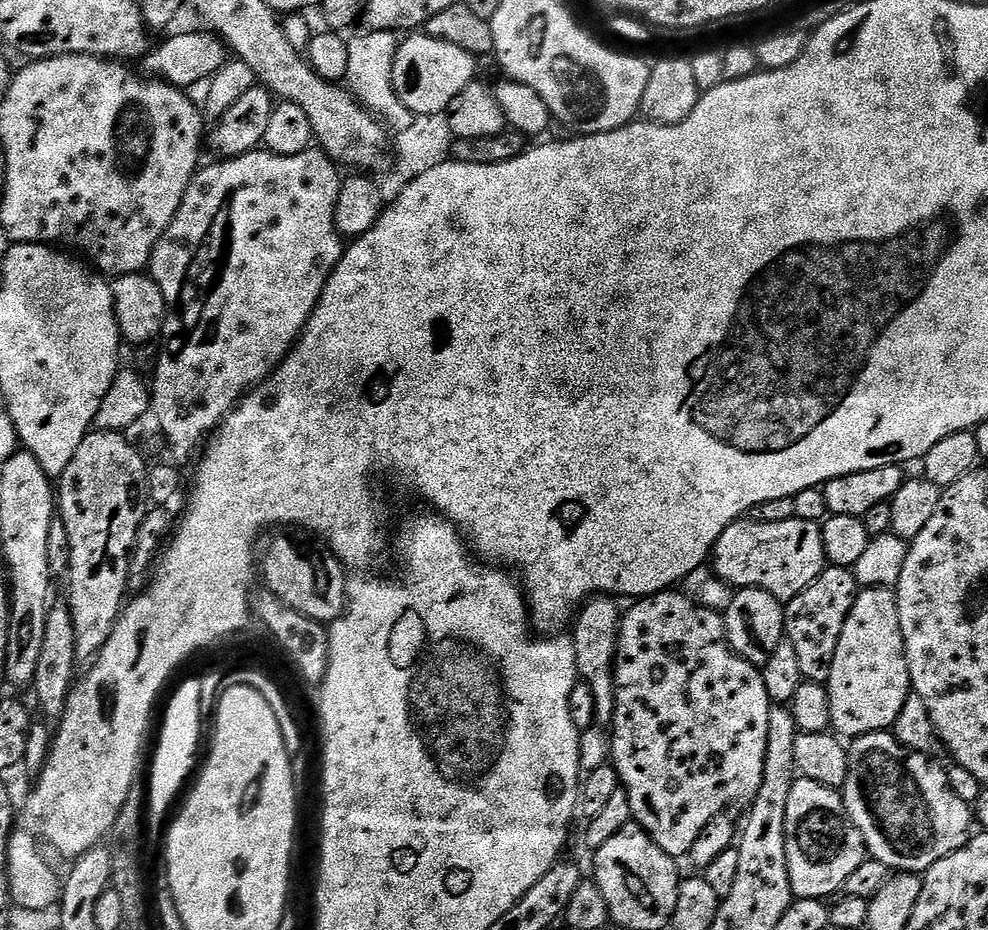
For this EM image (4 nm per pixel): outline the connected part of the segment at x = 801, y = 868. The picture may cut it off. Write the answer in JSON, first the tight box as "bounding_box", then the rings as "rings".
{"bounding_box":[786,779,865,900],"rings":[[[796,779],[790,790],[790,802],[786,802],[786,862],[793,897],[797,900],[835,897],[865,859],[864,839],[848,816],[843,795],[813,780]]]}

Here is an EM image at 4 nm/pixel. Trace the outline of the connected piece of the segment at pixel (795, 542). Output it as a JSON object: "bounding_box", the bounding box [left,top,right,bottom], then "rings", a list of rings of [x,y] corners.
{"bounding_box":[710,518,826,602],"rings":[[[751,518],[735,520],[720,535],[710,557],[711,567],[733,589],[761,588],[781,602],[794,599],[826,567],[822,546],[822,527],[805,520],[758,522]]]}

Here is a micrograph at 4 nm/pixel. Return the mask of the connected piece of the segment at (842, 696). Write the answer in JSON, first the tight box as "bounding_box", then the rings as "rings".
{"bounding_box":[826,588,912,738],"rings":[[[866,588],[857,595],[846,618],[846,626],[842,626],[842,638],[838,638],[838,650],[834,650],[834,666],[830,666],[830,678],[826,687],[830,694],[832,728],[841,737],[855,738],[891,729],[902,710],[902,702],[906,702],[912,687],[893,589]]]}

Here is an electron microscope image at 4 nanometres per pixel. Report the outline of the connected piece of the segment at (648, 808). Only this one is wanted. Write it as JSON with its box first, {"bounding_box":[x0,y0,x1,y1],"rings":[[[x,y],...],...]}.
{"bounding_box":[610,590,774,858],"rings":[[[669,590],[658,592],[655,596],[637,599],[632,609],[620,617],[620,637],[616,651],[616,709],[610,725],[612,754],[610,763],[620,776],[620,783],[630,798],[630,810],[635,823],[639,824],[652,841],[666,854],[674,858],[687,857],[692,851],[692,844],[698,838],[702,826],[718,814],[728,812],[731,804],[739,800],[751,802],[762,786],[762,776],[766,766],[766,742],[770,730],[770,710],[774,707],[772,699],[766,694],[764,673],[757,665],[744,660],[728,644],[728,635],[724,629],[724,618],[721,613],[706,606],[696,604],[683,591]]]}

